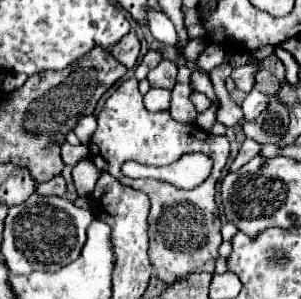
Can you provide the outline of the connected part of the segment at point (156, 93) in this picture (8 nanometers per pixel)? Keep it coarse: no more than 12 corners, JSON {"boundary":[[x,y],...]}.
{"boundary":[[151,88],[145,106],[153,112],[167,110],[171,90]]}

